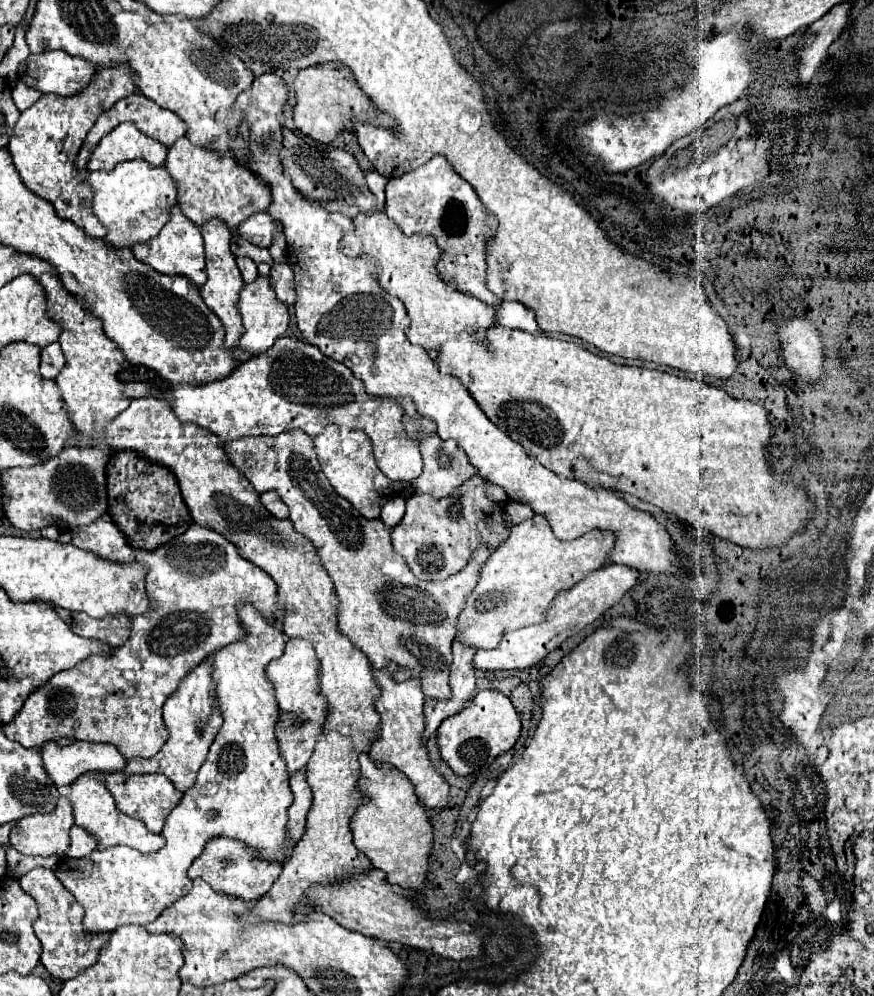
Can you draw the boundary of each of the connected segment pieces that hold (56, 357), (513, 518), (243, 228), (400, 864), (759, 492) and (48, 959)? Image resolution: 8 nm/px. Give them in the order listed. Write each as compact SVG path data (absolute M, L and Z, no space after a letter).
M50 343L48 347L44 347L40 357L42 357L40 359L40 373L46 379L54 379L60 373L60 369L64 367L64 355L60 349L60 343Z
M508 503L506 507L504 507L504 511L506 511L506 519L508 519L508 523L510 525L516 525L516 523L522 523L522 521L526 521L526 519L530 519L532 515L534 515L534 511L528 507L528 505L522 505L522 503Z
M256 213L240 223L240 227L232 229L232 233L244 237L258 247L270 247L274 235L274 219L268 213Z
M362 753L358 761L358 789L362 793L362 805L356 807L350 819L354 845L370 859L372 867L386 873L388 883L396 883L404 889L422 889L428 873L428 855L432 851L432 827L428 823L428 813L418 803L412 783L400 771L386 763L376 765L366 753Z
M490 327L484 331L478 331L480 337L490 339L490 345L486 345L480 339L474 339L472 333L464 331L460 333L456 339L450 339L448 343L444 343L444 347L440 347L434 363L442 373L454 375L462 381L462 385L468 389L468 393L472 395L472 399L480 405L480 409L488 415L488 419L492 423L496 423L502 431L508 433L510 439L516 439L532 457L540 457L540 461L544 461L544 467L548 467L550 471L558 473L558 475L566 475L578 481L584 481L586 485L592 487L604 487L604 489L618 489L624 493L630 493L642 501L648 501L656 507L660 507L664 513L674 513L680 521L690 523L694 527L698 527L700 531L708 531L716 537L728 539L736 545L742 547L750 547L750 549L766 549L766 547L778 547L782 545L790 535L794 535L796 531L802 531L806 527L806 523L812 517L812 503L808 499L808 495L804 493L804 489L792 485L792 483L782 483L772 475L772 469L766 463L764 457L764 447L768 443L768 437L772 433L772 425L766 419L766 409L754 401L746 401L746 399L732 399L724 389L706 385L704 381L696 381L696 379L682 379L670 373L662 373L662 371L654 371L654 369L644 369L644 367L628 367L628 365L618 365L612 363L610 359L604 359L600 355L590 353L588 349L584 349L582 345L574 343L574 341L560 341L560 339L552 339L546 337L542 333L528 333L522 329L508 329L508 327Z
M32 869L20 879L20 887L36 901L38 907L38 919L34 923L34 933L42 943L42 965L48 969L52 977L58 979L72 979L78 975L78 971L90 967L98 959L98 951L108 941L108 933L104 935L86 935L82 927L84 909L76 903L72 893L66 891L66 887L56 879L56 875L50 869Z

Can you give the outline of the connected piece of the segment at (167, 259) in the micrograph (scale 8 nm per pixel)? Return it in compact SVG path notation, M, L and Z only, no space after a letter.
M178 205L170 207L170 219L162 227L162 231L156 237L152 237L148 243L138 243L136 247L132 247L132 253L138 261L150 265L158 273L190 277L196 287L202 287L208 279L206 267L204 267L204 249L202 249L200 229L178 209Z

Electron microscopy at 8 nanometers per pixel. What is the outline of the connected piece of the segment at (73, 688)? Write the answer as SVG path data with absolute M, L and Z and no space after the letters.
M194 523L184 535L156 547L154 551L134 549L134 559L148 569L144 581L150 599L150 611L132 617L132 631L128 641L112 655L92 655L76 667L56 673L46 685L40 687L40 691L34 691L26 699L14 721L4 725L4 733L8 739L18 741L24 747L38 747L48 739L74 737L80 741L112 743L126 759L152 757L168 739L168 731L162 721L162 707L166 699L208 653L214 653L216 649L244 635L244 629L238 625L236 603L250 601L262 615L272 619L272 625L282 631L282 621L274 615L276 585L272 577L254 567L250 561L242 559L238 555L238 549L212 529Z

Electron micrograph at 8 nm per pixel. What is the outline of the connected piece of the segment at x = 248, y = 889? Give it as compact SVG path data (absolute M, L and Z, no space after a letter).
M218 837L218 839L212 839L206 845L204 853L192 863L192 867L188 869L188 877L190 879L202 877L216 891L222 891L222 893L234 895L234 897L242 897L242 899L248 901L248 899L256 899L260 895L268 893L268 889L280 877L280 871L282 871L282 865L258 859L254 855L254 851L248 849L248 847L244 847L242 843L238 843L234 839Z

